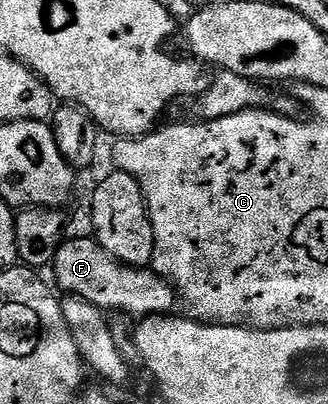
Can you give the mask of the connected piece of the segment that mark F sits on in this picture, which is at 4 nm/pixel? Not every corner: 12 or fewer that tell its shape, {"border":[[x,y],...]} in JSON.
{"border":[[92,237],[52,256],[56,286],[106,313],[167,315],[176,291]]}

